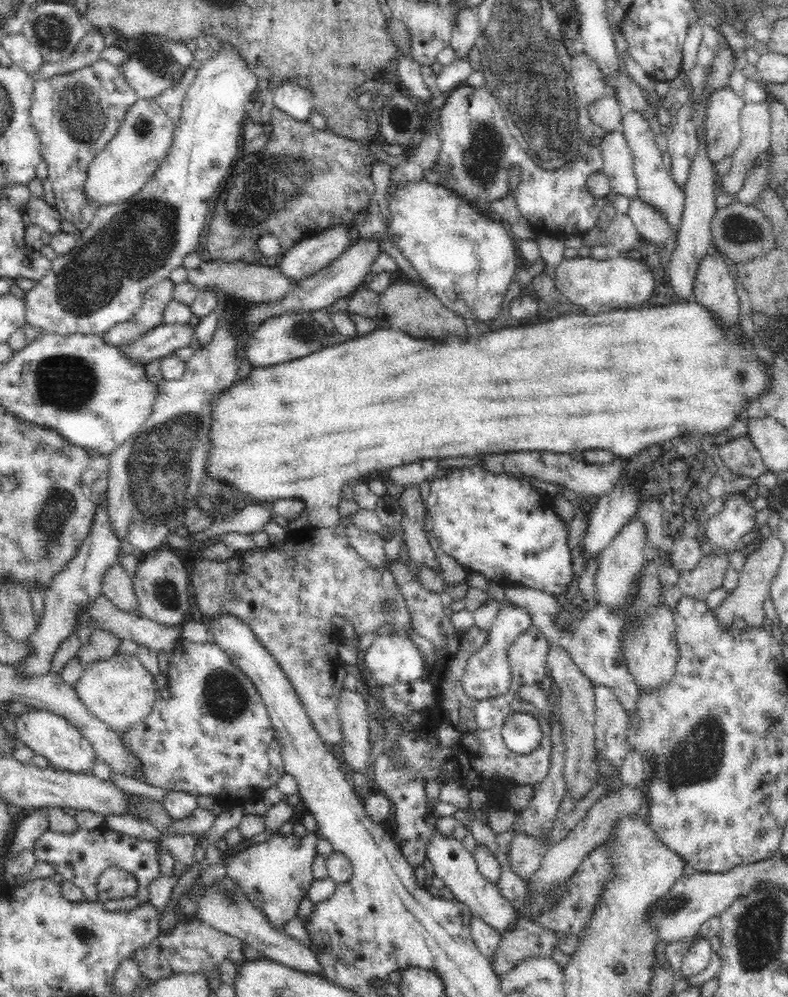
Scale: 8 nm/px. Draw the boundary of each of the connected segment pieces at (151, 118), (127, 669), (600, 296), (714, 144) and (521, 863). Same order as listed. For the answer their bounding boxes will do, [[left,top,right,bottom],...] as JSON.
[[84,98,173,208],[73,652,156,730],[552,252,656,310],[705,87,744,162],[511,835,547,878]]

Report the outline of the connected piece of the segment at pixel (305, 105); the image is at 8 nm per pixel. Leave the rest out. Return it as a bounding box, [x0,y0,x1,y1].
[273,80,314,121]

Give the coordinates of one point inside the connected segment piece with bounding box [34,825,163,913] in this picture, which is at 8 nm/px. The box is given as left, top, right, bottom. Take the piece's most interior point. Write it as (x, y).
(79, 858)

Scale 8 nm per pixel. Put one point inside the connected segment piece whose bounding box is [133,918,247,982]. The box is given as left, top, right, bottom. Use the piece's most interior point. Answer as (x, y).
(193, 945)

